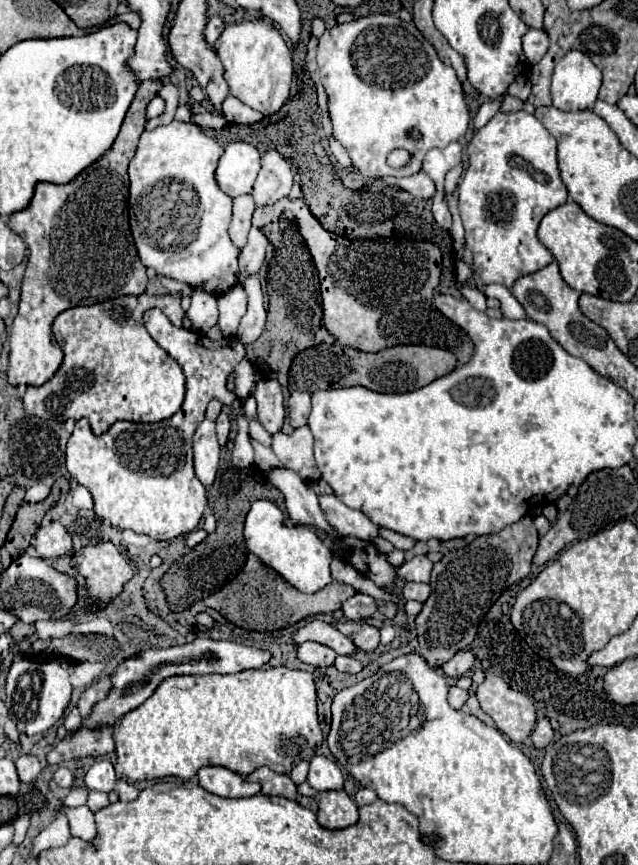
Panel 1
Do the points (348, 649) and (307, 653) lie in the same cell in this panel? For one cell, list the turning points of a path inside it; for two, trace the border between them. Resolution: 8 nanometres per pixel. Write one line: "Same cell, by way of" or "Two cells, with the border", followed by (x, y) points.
Two cells, with the border (298, 646), (306, 643), (306, 641), (313, 641), (314, 643), (321, 643), (326, 645), (326, 647), (330, 647), (337, 655)

